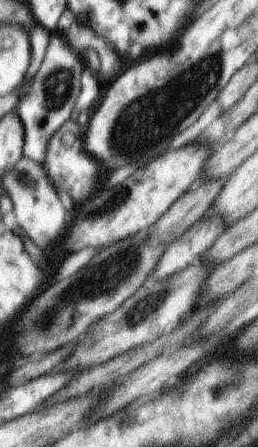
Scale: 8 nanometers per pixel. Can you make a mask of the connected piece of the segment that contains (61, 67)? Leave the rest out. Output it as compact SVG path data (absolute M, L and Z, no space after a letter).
M63 33L51 36L44 62L32 79L30 90L22 97L18 109L27 129L27 147L25 147L27 157L35 161L45 161L51 137L73 117L73 111L83 91L86 66L85 59L74 50Z

